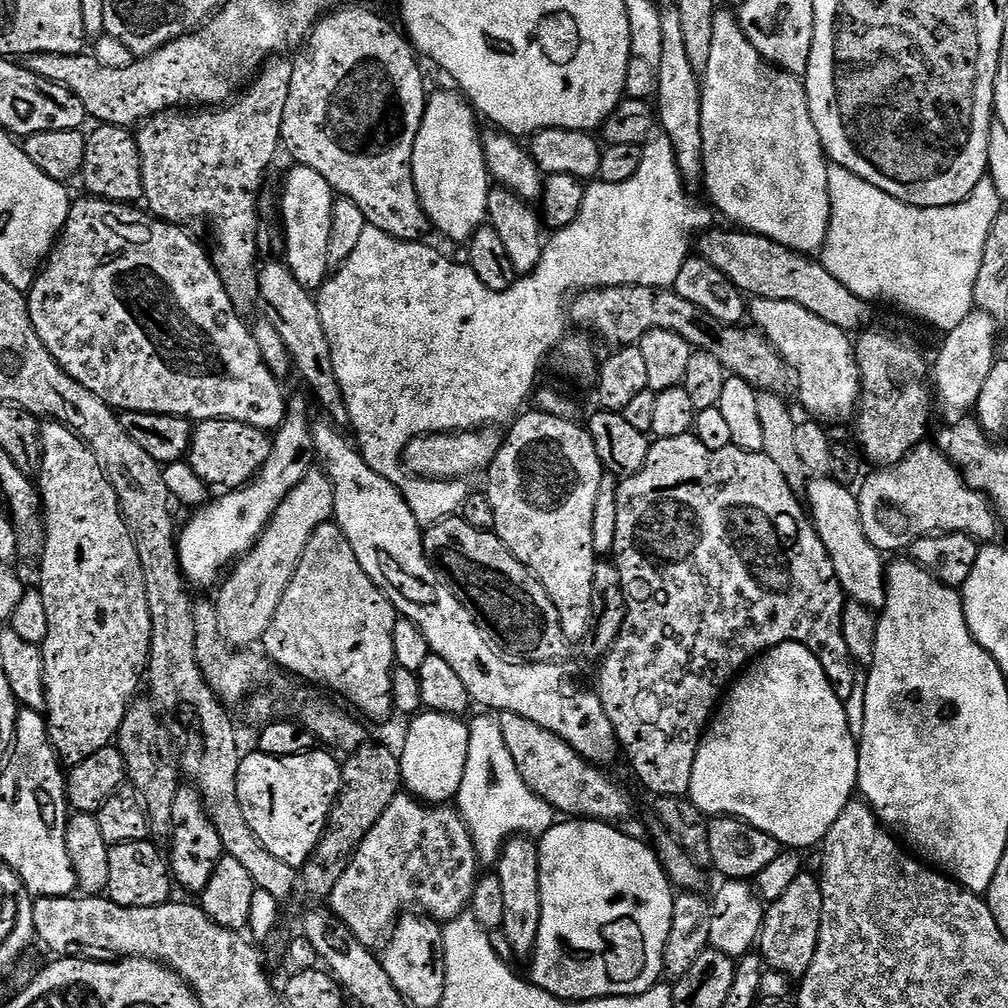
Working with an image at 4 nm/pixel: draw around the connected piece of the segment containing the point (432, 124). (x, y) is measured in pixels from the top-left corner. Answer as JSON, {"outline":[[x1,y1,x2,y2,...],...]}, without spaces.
{"outline":[[459,91,436,92,427,97,424,106,422,126,418,130,418,138,414,138,414,154,412,155,412,177,418,190,418,198,422,210,428,216,429,225,437,228,442,235,452,242,467,242,480,228,485,227,488,219,488,194,490,177,486,158,484,157,484,141,482,131,476,125,477,113]]}

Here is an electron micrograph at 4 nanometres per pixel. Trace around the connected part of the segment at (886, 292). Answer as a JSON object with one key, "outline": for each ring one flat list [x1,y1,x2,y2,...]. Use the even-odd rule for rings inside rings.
{"outline":[[835,166,828,169,828,193,830,194,830,226,818,259,846,290,858,294,860,300,893,300,920,320,925,320,940,334,946,334,962,322,974,310,974,282,982,266,982,250,986,250,986,238,994,218,1002,210,1002,201,996,183,985,178,962,202,941,208,919,208,904,204,898,198,870,186,858,174]]}

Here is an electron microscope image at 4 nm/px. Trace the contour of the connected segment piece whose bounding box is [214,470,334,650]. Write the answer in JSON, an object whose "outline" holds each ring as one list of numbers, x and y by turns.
{"outline":[[310,470,282,498,278,510,274,510,270,522,265,526,260,541,231,569,232,577,219,585,220,593,214,599,216,630,233,649,248,650,263,641,278,610,278,602,282,602,282,594,286,594,286,586,290,586,290,578,294,578,294,570,298,570,298,562,314,530,333,519,333,510,332,483,323,471]]}

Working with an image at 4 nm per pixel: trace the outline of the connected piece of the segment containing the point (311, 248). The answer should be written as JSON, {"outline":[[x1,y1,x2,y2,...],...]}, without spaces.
{"outline":[[293,167,293,172,284,180,284,193,280,196,280,216,284,219,284,256,288,269,298,282,309,290,319,290,330,275,328,251,330,250,330,214,334,193,326,178,318,170]]}

